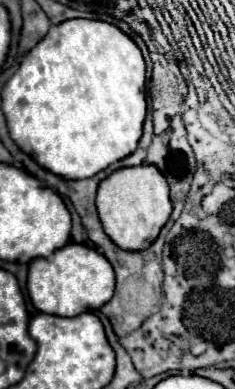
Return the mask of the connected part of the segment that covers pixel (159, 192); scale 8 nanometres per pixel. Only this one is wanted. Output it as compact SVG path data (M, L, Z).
M150 164L114 170L98 186L96 208L98 208L98 216L104 232L118 248L128 252L146 250L158 238L162 226L168 222L172 214L168 182L158 172L158 168Z

